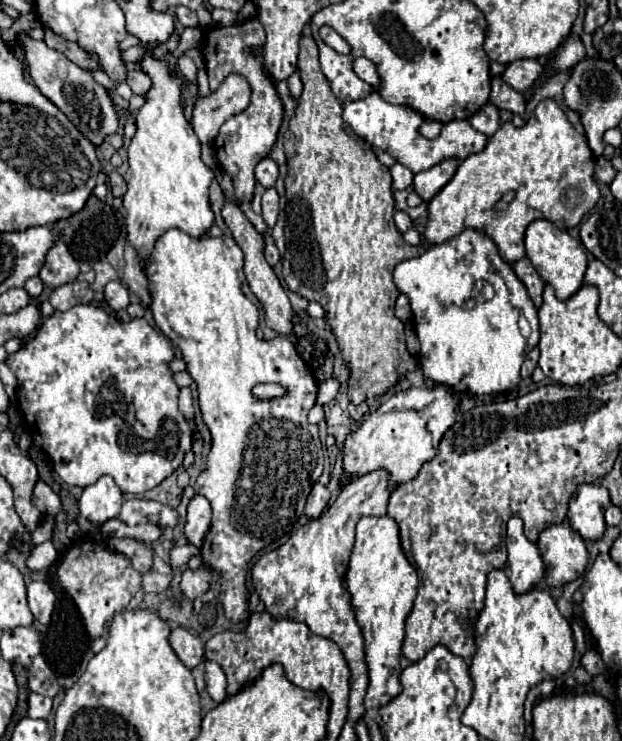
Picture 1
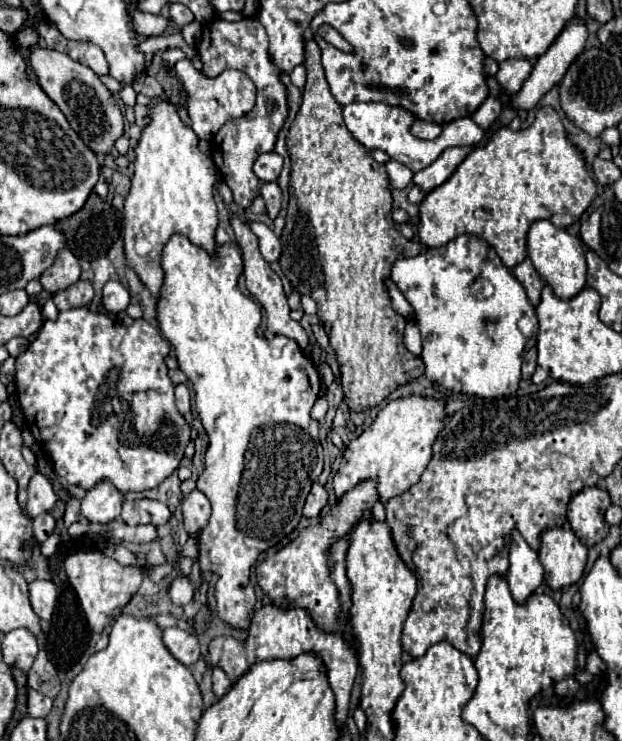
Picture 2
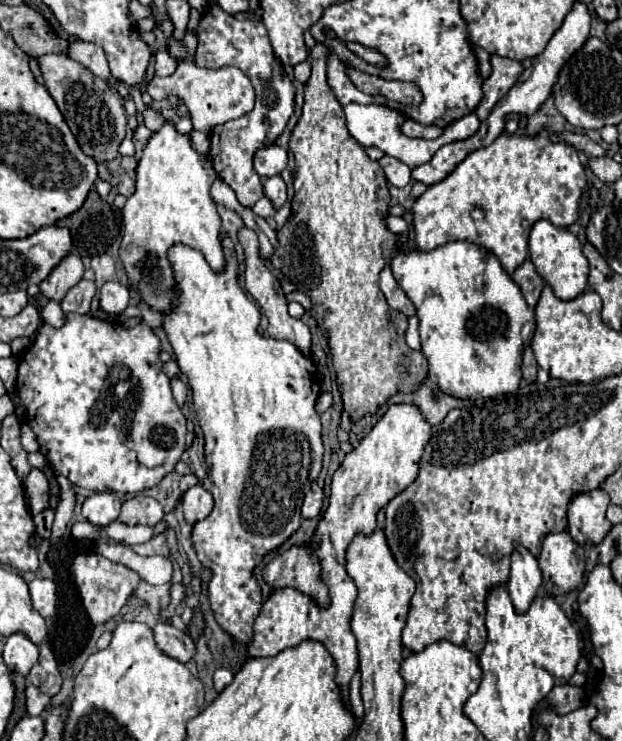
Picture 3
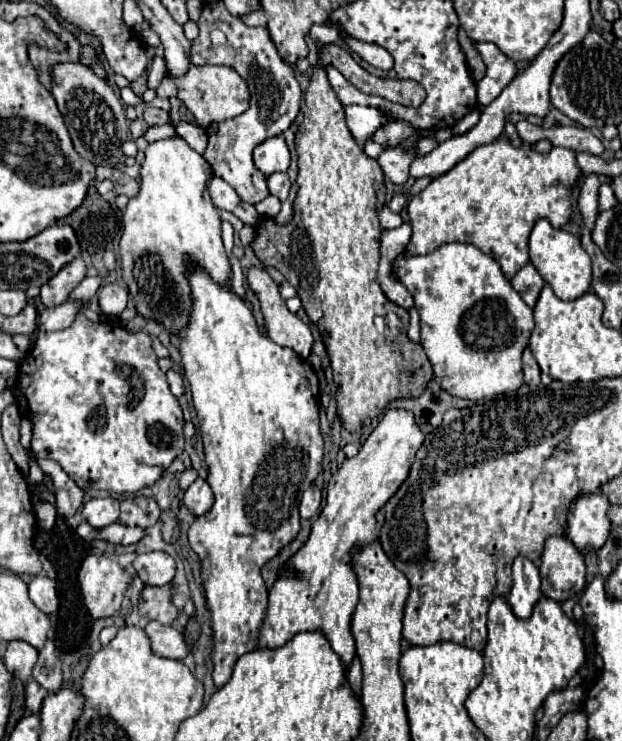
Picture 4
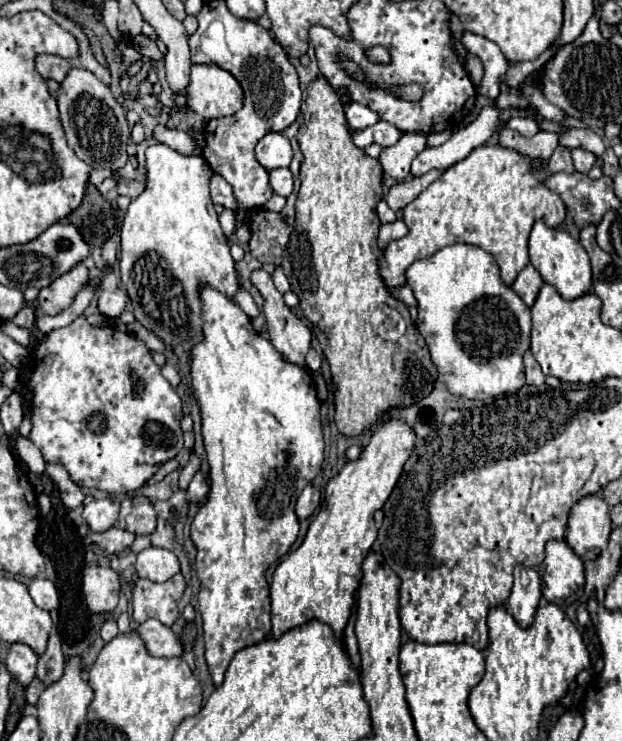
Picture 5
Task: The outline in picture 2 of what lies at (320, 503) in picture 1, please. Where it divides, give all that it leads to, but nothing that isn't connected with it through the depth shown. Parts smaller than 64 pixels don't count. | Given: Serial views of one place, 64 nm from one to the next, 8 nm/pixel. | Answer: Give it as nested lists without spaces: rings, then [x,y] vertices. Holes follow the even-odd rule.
[[[314,482],[312,490],[306,498],[306,504],[304,504],[304,516],[306,518],[316,518],[320,514],[320,510],[326,506],[326,502],[328,502],[328,492],[324,490],[324,486]]]

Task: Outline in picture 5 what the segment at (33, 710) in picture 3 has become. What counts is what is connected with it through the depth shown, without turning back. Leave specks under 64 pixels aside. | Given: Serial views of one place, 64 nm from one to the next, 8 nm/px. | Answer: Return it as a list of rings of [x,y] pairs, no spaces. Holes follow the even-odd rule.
[[[34,678],[28,686],[26,686],[26,700],[28,700],[28,704],[36,704],[38,702],[38,698],[40,698],[40,694],[46,690],[46,686],[38,680],[38,678]]]

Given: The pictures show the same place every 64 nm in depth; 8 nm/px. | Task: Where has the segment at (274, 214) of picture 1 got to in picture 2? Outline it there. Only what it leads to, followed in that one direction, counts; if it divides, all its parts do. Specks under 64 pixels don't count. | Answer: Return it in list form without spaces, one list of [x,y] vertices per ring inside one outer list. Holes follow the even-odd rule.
[[[276,182],[264,184],[262,190],[260,190],[260,196],[266,202],[266,214],[268,214],[268,218],[274,220],[278,216],[278,212],[280,212],[280,202],[282,202],[282,192],[280,192],[278,184]]]

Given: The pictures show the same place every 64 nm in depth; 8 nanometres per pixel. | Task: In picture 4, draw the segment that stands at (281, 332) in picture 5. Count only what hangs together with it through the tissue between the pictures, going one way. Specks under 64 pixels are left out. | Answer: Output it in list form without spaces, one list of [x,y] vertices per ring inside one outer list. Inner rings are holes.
[[[252,266],[248,270],[248,286],[260,300],[262,314],[266,320],[268,336],[282,346],[292,348],[298,356],[308,358],[312,348],[312,332],[296,314],[286,308],[284,298],[280,296],[278,284],[264,268]]]

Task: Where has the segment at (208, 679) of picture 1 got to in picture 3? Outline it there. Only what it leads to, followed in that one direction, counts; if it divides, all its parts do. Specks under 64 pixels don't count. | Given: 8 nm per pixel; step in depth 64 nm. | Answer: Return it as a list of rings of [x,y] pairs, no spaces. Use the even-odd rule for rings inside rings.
[[[220,666],[214,672],[214,688],[216,692],[222,692],[234,678],[234,672],[229,667]]]

